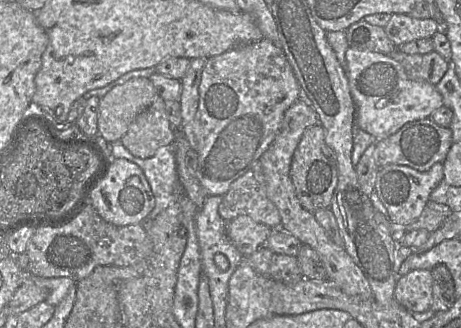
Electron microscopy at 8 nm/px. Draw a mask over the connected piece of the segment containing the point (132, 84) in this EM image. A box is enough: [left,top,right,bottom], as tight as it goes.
[98,78,158,142]

